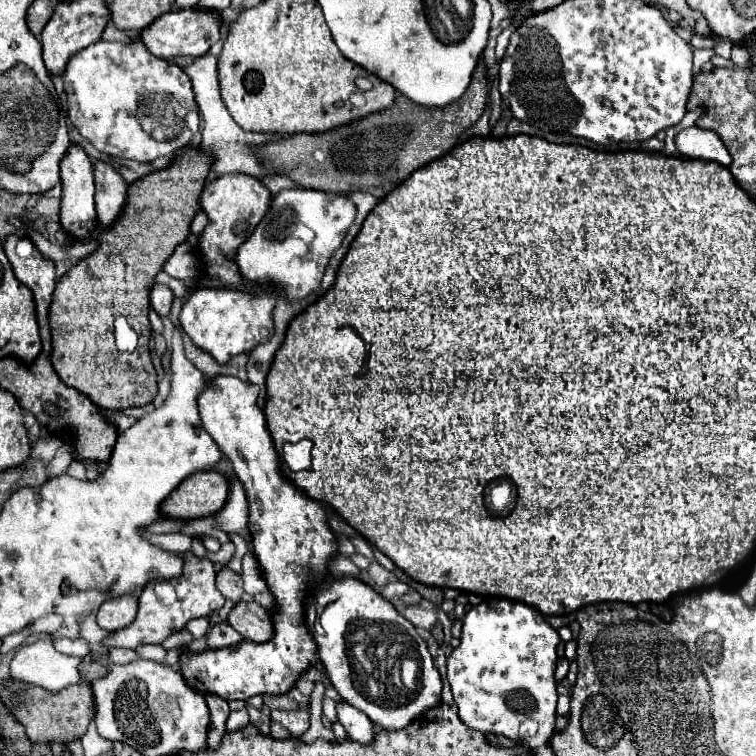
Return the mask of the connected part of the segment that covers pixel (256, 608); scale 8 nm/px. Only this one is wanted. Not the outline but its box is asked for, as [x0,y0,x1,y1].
[227,602,273,642]

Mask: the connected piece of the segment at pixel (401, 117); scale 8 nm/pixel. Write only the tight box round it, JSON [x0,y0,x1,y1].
[261,58,487,200]

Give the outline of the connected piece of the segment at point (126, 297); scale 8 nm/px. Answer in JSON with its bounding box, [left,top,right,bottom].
[49,146,213,410]

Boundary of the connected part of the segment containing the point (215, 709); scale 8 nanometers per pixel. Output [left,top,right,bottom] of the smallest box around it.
[205,694,229,748]

